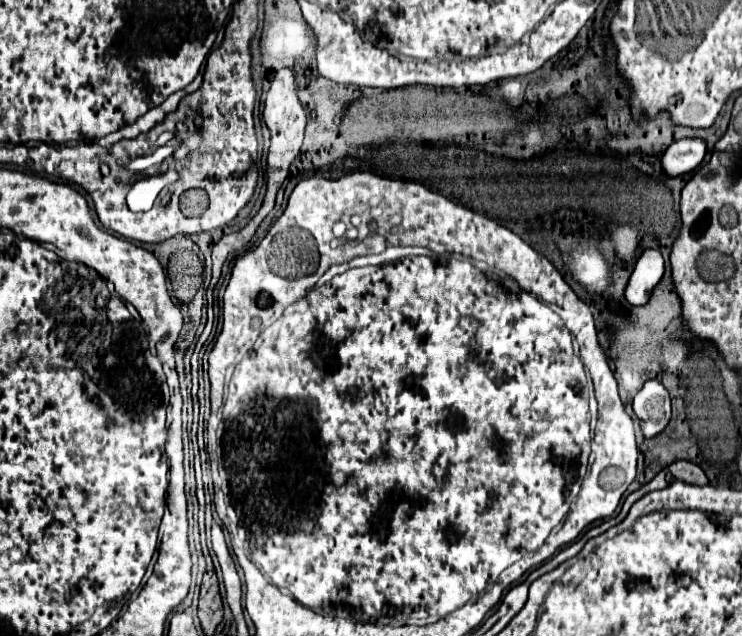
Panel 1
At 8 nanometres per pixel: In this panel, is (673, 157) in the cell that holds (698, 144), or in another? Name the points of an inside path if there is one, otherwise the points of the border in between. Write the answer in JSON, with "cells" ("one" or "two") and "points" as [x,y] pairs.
{"cells":"one","points":[[695,158]]}

